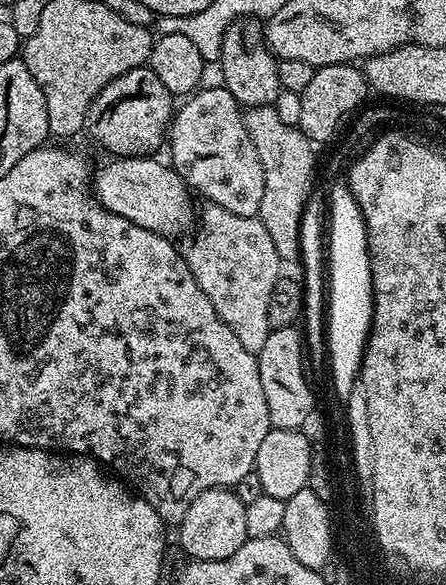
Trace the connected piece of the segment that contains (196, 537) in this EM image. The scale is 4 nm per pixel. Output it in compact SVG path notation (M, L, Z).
M222 486L210 488L193 500L190 508L186 508L186 516L179 522L178 530L180 530L180 546L189 554L187 556L189 559L197 562L226 560L234 556L234 552L238 552L238 548L242 548L242 544L249 539L246 532L246 503L236 495L235 489Z

